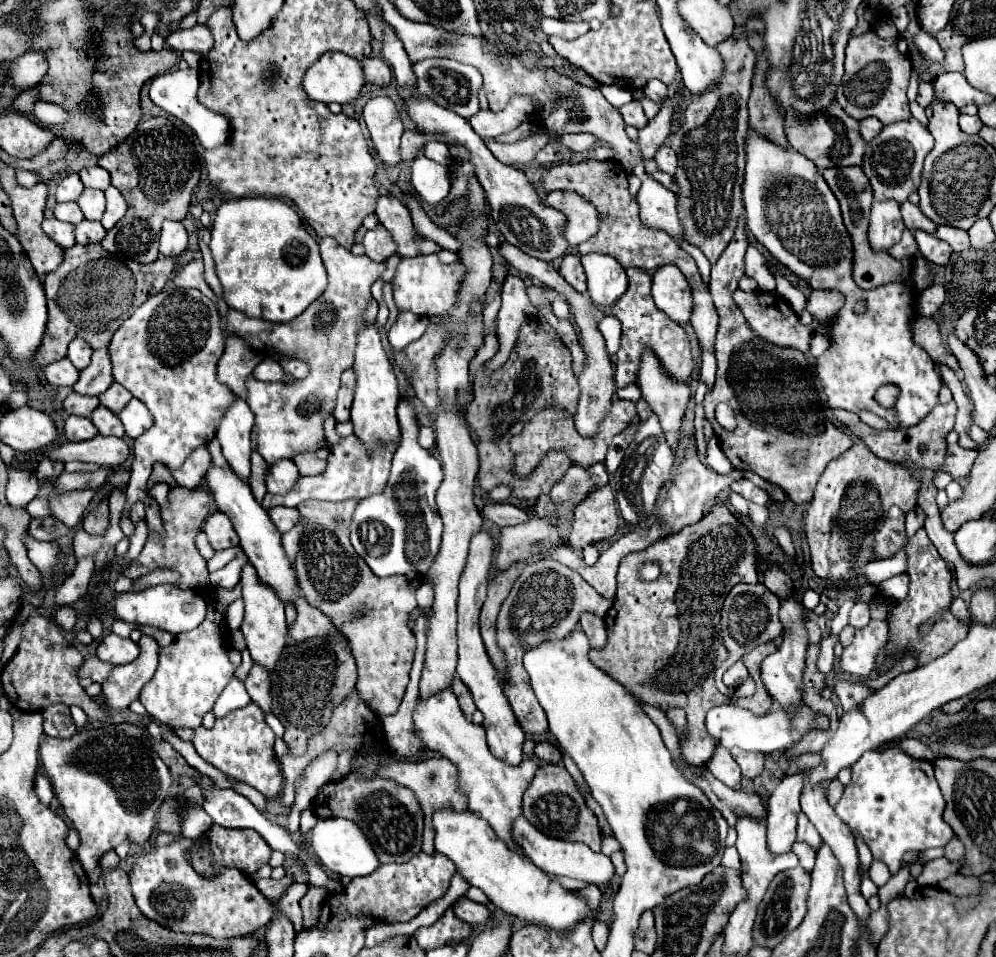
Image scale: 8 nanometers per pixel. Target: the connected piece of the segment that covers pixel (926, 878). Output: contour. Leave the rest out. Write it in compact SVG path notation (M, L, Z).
M946 857L934 859L934 861L930 861L930 863L924 865L922 875L918 877L918 885L922 885L922 887L924 887L924 885L936 885L938 881L942 881L942 879L954 875L954 873L958 871L958 867L960 867L960 863L954 865L954 863L948 861Z

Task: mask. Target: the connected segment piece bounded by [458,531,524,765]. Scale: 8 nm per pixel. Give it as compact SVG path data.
M480 531L478 535L472 537L470 543L470 555L468 563L464 567L464 573L460 577L460 599L458 599L458 651L460 651L460 661L458 661L458 675L466 683L466 687L474 695L476 707L484 715L484 729L488 737L488 747L496 759L502 759L512 765L522 763L522 743L524 743L524 731L516 723L516 717L512 709L508 707L508 701L502 693L502 679L492 661L488 659L486 647L480 637L478 629L478 615L480 607L486 599L486 585L488 585L488 569L492 563L492 553L494 553L494 541L486 531Z

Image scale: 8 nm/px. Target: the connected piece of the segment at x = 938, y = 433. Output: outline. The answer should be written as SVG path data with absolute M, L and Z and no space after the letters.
M950 401L946 405L936 405L920 423L908 427L908 429L896 429L896 431L876 431L872 427L868 427L866 423L860 421L858 415L844 411L844 417L840 419L844 423L844 427L856 435L858 439L862 439L872 453L876 453L880 459L886 461L916 461L920 467L926 469L938 469L944 461L944 453L946 453L946 433L954 429L954 415L956 415L956 403Z

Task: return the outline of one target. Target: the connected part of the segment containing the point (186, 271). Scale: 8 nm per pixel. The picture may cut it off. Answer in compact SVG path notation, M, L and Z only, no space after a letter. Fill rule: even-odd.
M194 259L188 265L182 267L182 271L176 273L174 277L176 287L196 287L200 289L208 299L212 299L214 303L218 303L216 293L210 289L210 285L204 281L204 263L202 259Z

